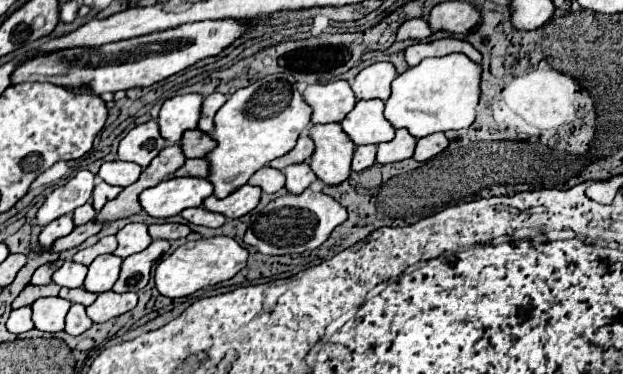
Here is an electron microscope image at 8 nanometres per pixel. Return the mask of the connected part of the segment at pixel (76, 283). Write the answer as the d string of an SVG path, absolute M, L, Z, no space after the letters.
M67 260L67 262L53 274L51 280L53 280L57 286L79 288L79 286L83 286L85 274L87 274L87 268L85 268L85 266L77 266L77 262Z

